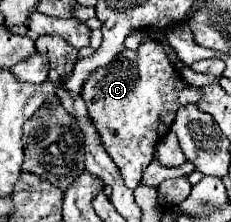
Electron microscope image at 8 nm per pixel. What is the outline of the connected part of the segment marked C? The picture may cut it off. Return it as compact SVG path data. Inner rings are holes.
M144 39L136 51L126 49L110 65L98 69L82 87L82 99L106 153L118 165L126 187L134 189L152 161L156 145L170 131L176 109L198 101L200 89L184 83L158 41Z

